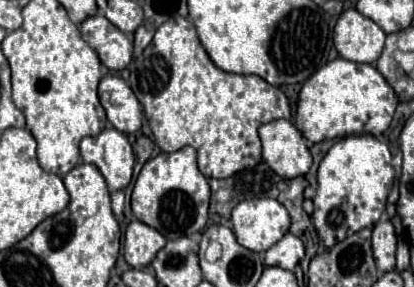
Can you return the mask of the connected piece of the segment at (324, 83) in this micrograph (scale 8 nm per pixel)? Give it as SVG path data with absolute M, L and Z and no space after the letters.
M335 58L303 84L295 126L309 142L323 142L349 134L379 136L389 128L397 104L397 94L373 64L357 64L345 58Z

